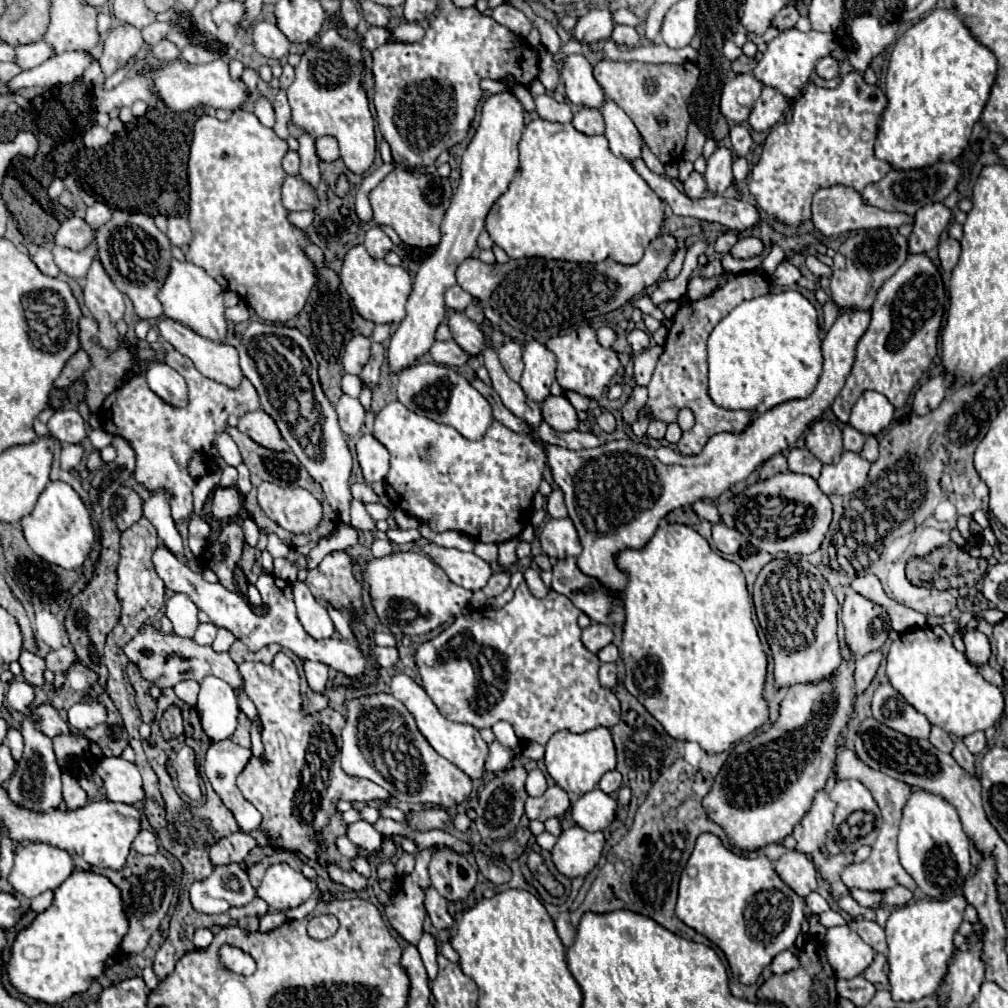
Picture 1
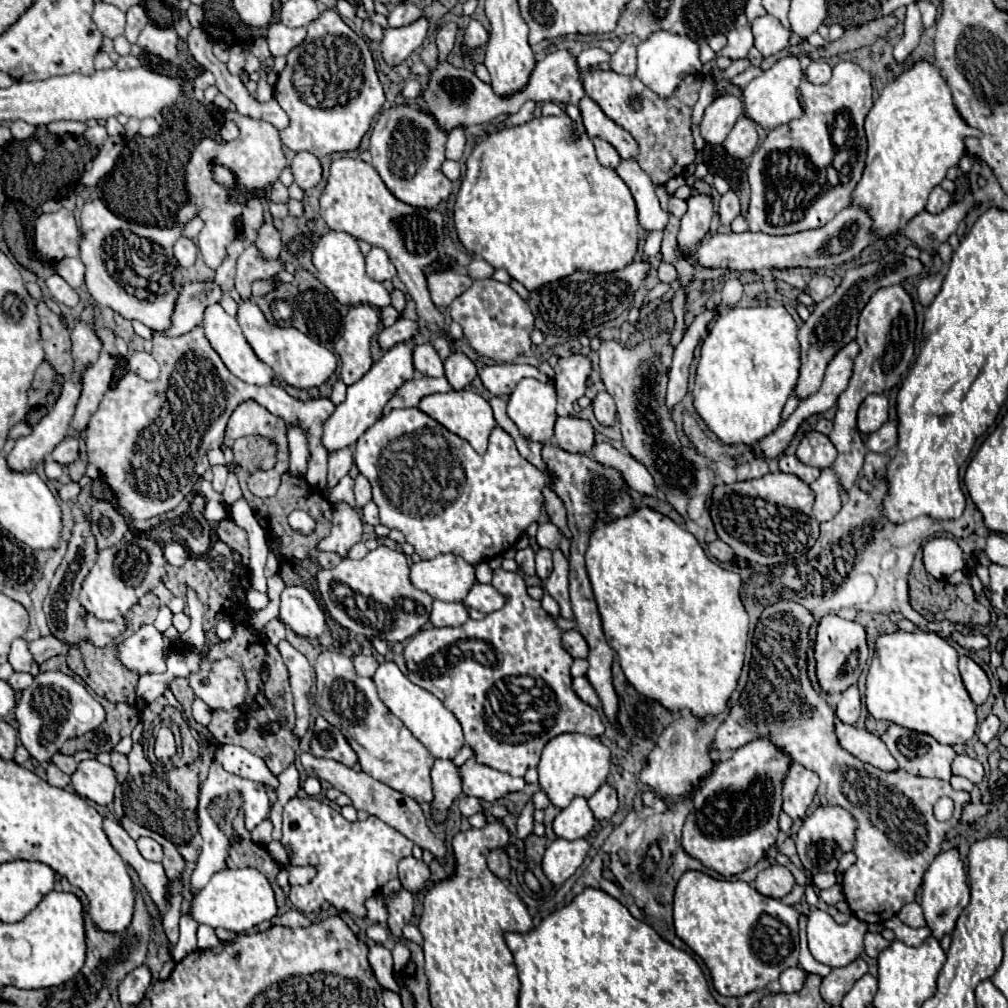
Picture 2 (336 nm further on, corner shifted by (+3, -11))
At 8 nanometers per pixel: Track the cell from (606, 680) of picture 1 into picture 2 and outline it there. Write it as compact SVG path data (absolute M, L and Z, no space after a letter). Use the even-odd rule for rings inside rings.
M575 677L575 679L573 679L573 689L575 689L575 693L577 693L577 697L579 697L581 701L585 701L587 705L599 709L601 701L599 701L599 697L597 697L597 693L595 693L595 689L593 689L593 685L589 683L587 677Z

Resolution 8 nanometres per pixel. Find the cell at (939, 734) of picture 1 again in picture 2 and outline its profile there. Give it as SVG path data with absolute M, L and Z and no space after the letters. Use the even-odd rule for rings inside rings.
M957 755L953 759L953 775L961 775L961 777L967 777L969 781L973 783L979 783L983 779L983 767L977 759L971 759L967 755Z

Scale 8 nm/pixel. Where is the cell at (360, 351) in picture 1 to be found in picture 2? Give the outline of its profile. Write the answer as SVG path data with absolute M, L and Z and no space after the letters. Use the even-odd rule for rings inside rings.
M371 305L351 307L343 319L343 333L334 342L341 357L341 381L353 385L371 369L369 341L379 332L380 317Z

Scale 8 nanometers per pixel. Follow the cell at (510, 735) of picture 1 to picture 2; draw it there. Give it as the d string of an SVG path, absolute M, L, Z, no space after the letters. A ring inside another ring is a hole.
M475 757L463 763L459 767L459 773L463 781L463 793L489 803L503 799L507 793L523 791L527 785L523 777L511 777L509 773L501 773L489 765L481 765Z

